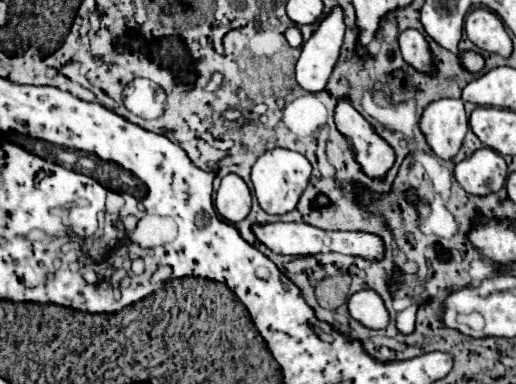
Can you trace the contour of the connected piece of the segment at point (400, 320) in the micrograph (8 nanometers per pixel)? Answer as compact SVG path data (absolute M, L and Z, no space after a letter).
M408 306L406 310L402 310L398 316L396 316L396 328L400 334L412 334L414 332L414 318L416 318L416 306Z

